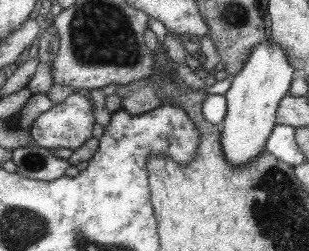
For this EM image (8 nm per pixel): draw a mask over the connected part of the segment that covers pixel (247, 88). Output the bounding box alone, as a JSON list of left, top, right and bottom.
[220,39,293,168]

